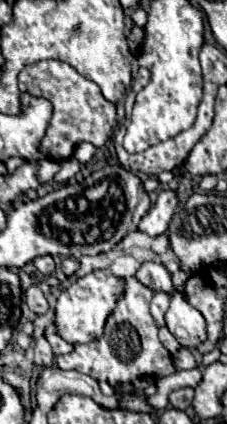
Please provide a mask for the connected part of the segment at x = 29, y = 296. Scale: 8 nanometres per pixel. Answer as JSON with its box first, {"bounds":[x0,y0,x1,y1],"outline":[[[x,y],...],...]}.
{"bounds":[25,286,49,314],"outline":[[[31,286],[27,292],[25,292],[25,300],[27,300],[27,306],[35,312],[35,314],[45,314],[49,310],[49,302],[47,298],[43,296],[41,288],[39,286]]]}

